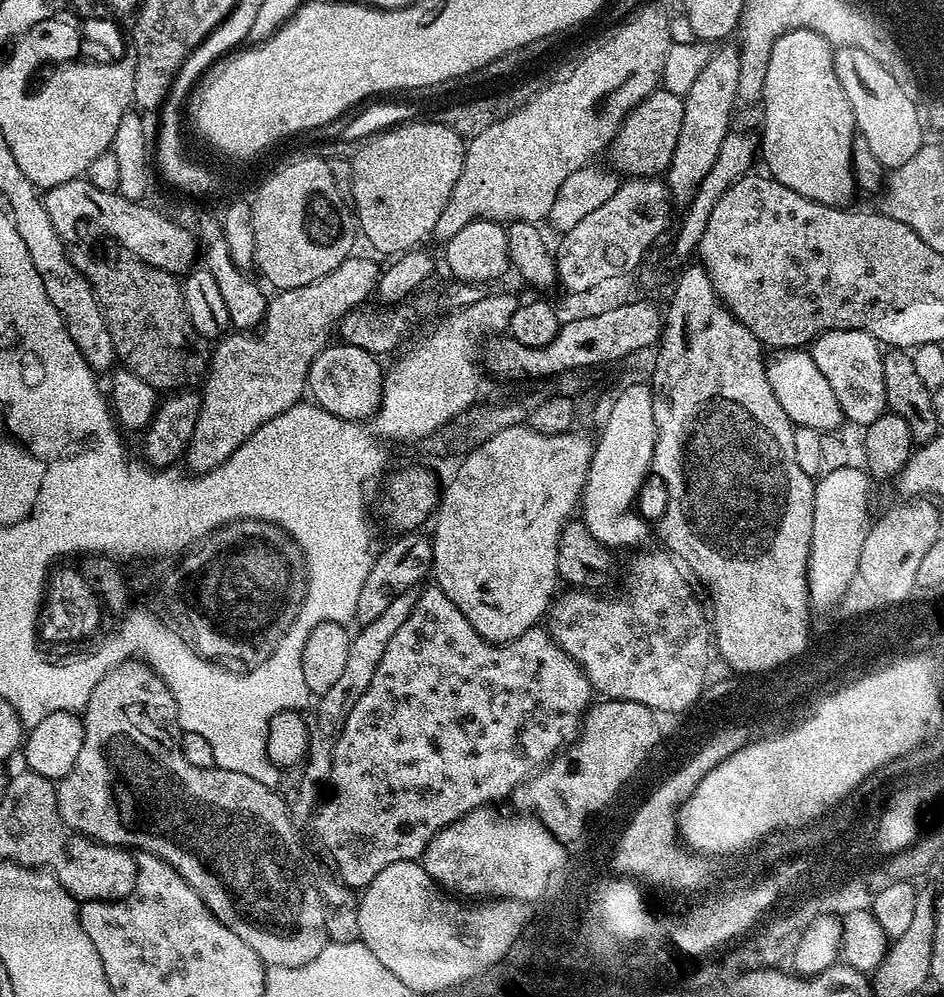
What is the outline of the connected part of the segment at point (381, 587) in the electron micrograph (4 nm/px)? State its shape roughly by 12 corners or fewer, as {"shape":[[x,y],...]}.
{"shape":[[423,531],[379,549],[358,593],[355,623],[374,622],[425,583],[432,542]]}

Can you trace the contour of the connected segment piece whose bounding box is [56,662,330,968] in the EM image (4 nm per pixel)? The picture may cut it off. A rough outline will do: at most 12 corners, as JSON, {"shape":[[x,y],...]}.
{"shape":[[125,662],[82,709],[64,824],[162,858],[265,965],[330,942],[289,805],[190,766]]}

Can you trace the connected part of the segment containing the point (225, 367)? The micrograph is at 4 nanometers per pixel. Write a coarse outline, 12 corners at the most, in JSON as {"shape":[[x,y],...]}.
{"shape":[[353,254],[215,341],[186,451],[218,467],[301,403],[381,265]]}

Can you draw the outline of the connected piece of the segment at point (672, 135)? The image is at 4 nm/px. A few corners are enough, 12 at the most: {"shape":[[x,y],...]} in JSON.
{"shape":[[663,86],[628,117],[610,145],[628,178],[667,173],[684,101]]}

